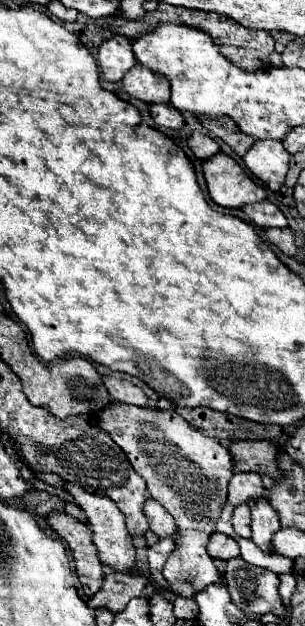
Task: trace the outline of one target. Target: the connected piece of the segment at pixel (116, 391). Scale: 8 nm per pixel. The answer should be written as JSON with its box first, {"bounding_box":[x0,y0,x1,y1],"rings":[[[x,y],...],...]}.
{"bounding_box":[102,376,148,406],"rings":[[[102,376],[102,382],[110,390],[108,394],[112,400],[120,400],[126,404],[136,404],[136,406],[148,406],[146,394],[134,382],[124,378],[114,378],[114,376]]]}

